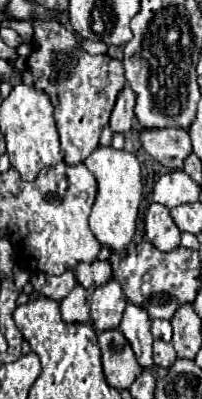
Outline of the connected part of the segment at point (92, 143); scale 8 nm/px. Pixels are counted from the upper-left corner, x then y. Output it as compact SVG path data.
M35 20L33 28L33 52L27 58L27 66L33 72L35 86L39 78L39 88L51 96L55 106L55 122L65 162L81 164L99 146L101 128L109 122L115 98L125 86L123 64L115 58L109 58L107 54L91 56L79 50L77 36L55 20Z

